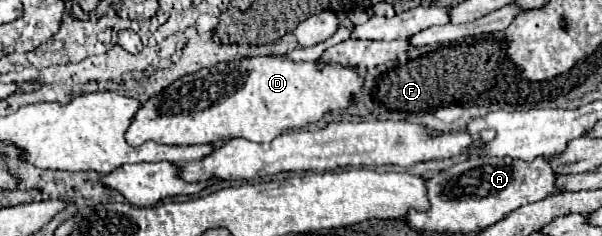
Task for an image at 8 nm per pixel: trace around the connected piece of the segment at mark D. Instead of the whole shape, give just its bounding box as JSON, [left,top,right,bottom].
[125,54,365,146]

